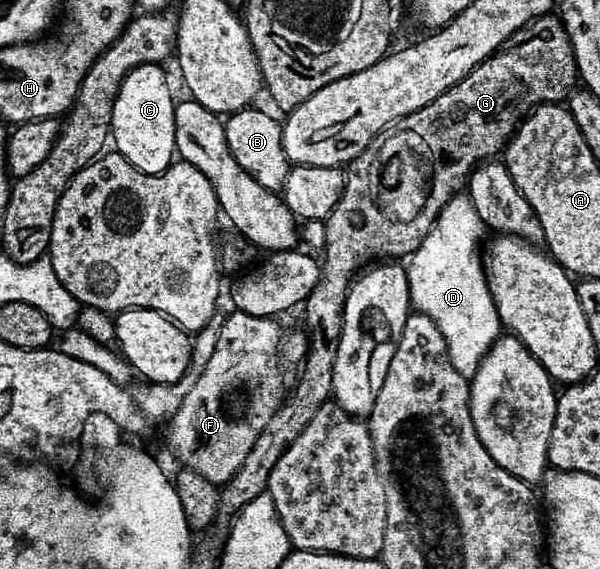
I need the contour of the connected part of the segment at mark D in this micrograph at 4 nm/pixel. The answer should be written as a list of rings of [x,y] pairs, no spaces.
[[[467,195],[450,197],[418,249],[408,257],[410,265],[405,266],[411,306],[417,312],[428,315],[428,319],[432,319],[436,327],[440,327],[440,335],[444,335],[444,343],[452,367],[456,367],[456,371],[460,371],[460,375],[464,375],[467,379],[474,378],[486,353],[504,329],[496,311],[494,297],[490,294],[490,284],[486,281],[484,257],[480,249],[478,253],[482,232],[484,232],[484,226],[480,215],[476,213],[476,208],[473,207],[472,199]]]

